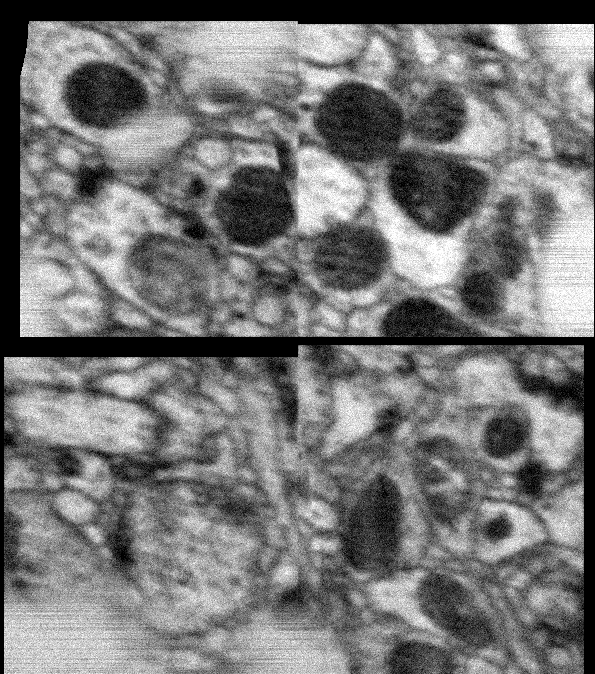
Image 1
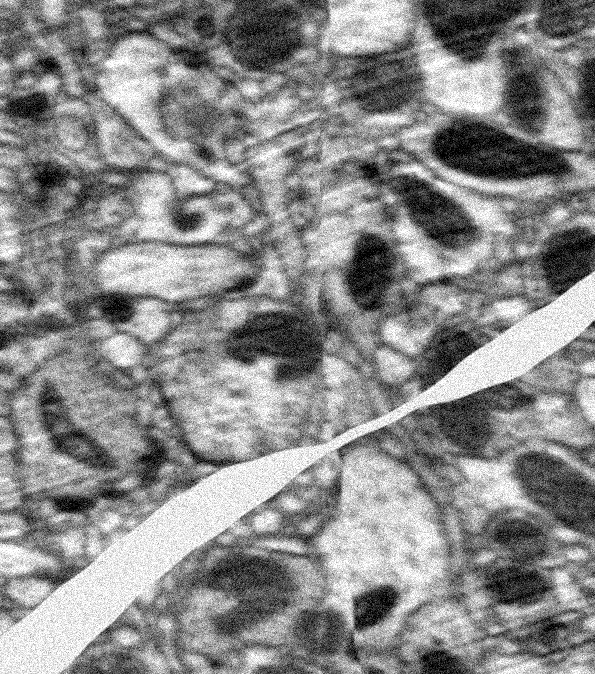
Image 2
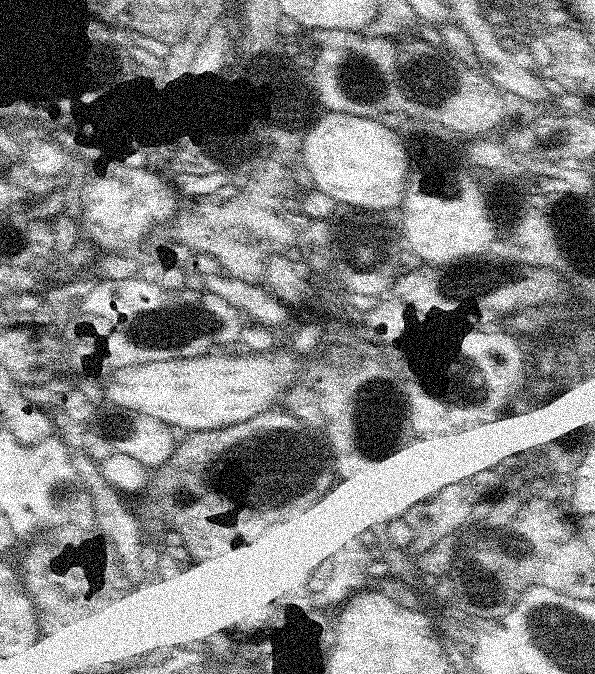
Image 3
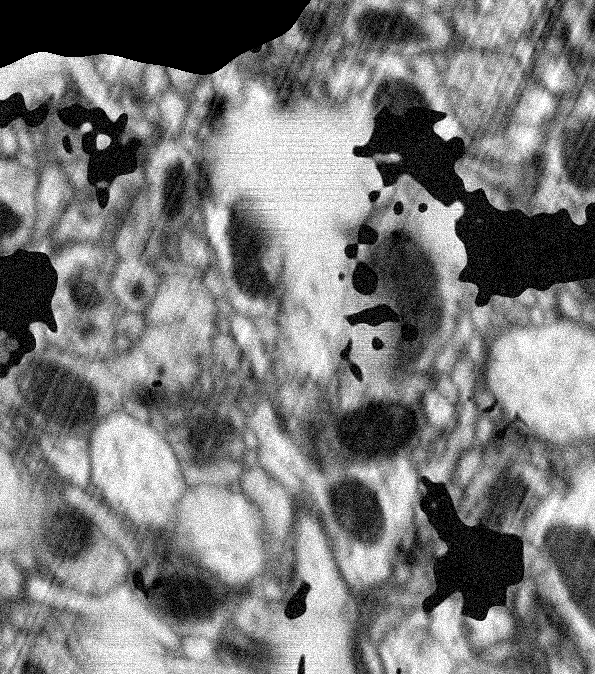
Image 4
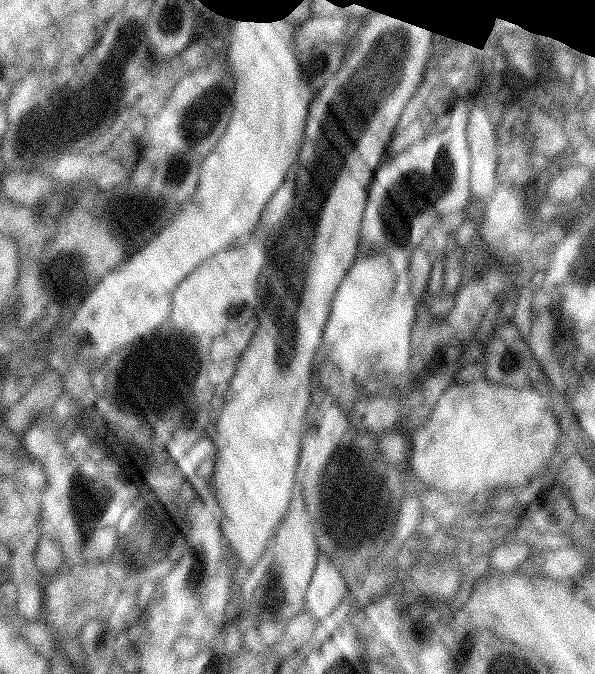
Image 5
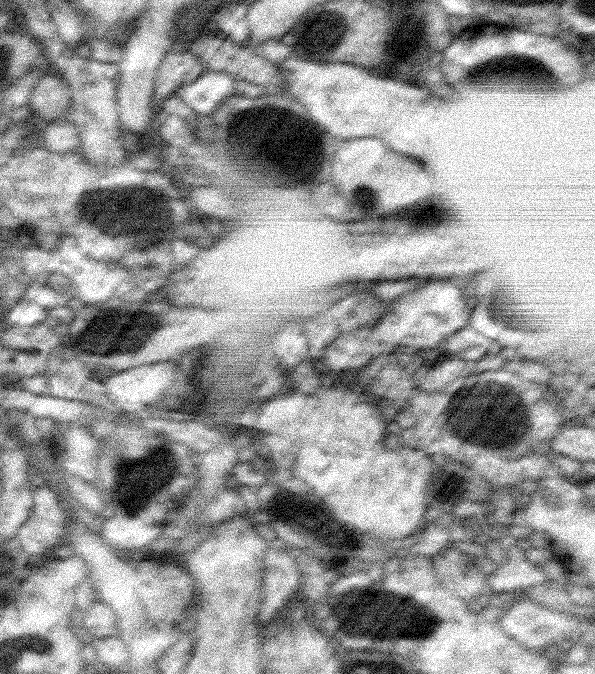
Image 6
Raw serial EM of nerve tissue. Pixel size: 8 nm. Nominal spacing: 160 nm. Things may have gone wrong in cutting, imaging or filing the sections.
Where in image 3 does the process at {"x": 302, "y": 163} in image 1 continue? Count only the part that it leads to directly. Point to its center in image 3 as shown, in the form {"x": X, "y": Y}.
{"x": 366, "y": 164}

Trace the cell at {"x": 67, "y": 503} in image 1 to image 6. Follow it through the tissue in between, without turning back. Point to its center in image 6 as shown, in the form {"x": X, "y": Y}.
{"x": 145, "y": 385}

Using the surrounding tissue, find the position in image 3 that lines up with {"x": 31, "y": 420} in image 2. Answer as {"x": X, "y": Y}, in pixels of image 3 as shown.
{"x": 33, "y": 556}

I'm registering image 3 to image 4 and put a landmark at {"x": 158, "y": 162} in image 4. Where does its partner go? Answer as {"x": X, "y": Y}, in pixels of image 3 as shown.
{"x": 78, "y": 251}

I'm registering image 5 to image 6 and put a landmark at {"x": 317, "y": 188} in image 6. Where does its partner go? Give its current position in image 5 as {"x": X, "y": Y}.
{"x": 211, "y": 352}

